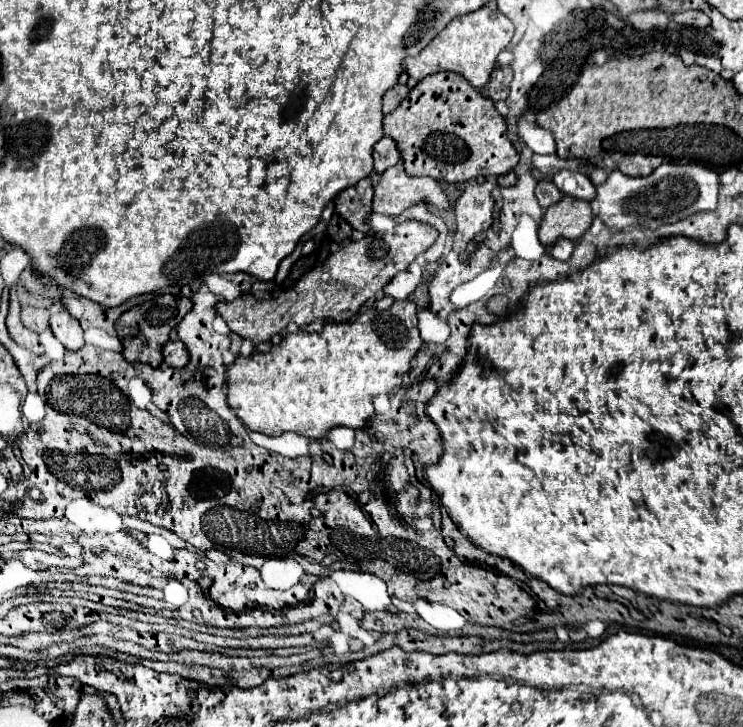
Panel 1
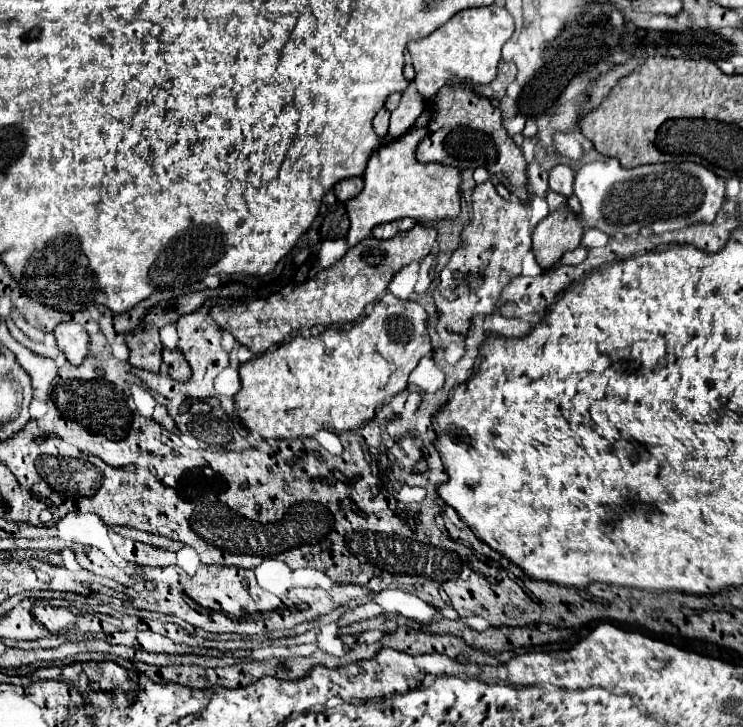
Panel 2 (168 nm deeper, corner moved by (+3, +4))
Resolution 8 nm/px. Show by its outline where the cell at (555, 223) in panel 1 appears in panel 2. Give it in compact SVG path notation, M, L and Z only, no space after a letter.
M560 209L544 217L532 233L532 253L538 265L548 271L554 267L566 251L580 245L584 227L570 209Z

